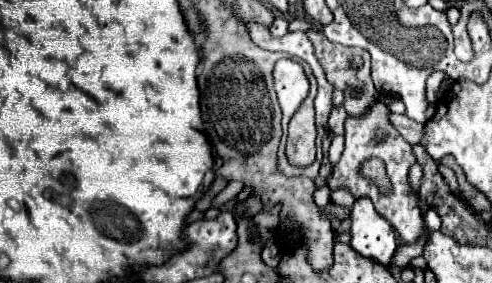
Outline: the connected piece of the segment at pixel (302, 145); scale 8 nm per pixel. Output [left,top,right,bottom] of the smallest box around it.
[287,63,317,166]

